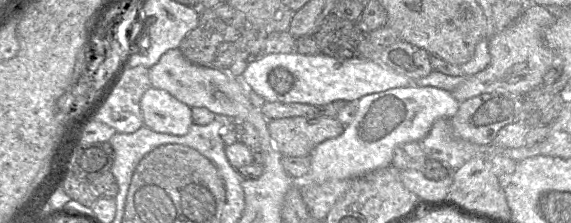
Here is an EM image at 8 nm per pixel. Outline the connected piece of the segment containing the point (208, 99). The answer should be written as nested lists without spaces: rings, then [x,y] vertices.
[[[178,48],[168,50],[165,54],[163,54],[161,56],[159,61],[154,66],[152,66],[149,70],[150,70],[150,81],[151,81],[152,87],[154,87],[156,89],[161,89],[161,90],[167,91],[173,97],[175,97],[176,99],[178,99],[182,103],[188,105],[189,107],[191,107],[191,108],[207,108],[208,110],[210,110],[211,112],[213,112],[216,115],[226,115],[227,117],[232,118],[233,120],[240,120],[242,122],[251,123],[256,128],[256,130],[258,131],[259,136],[260,136],[260,147],[263,151],[263,163],[264,163],[264,153],[269,153],[271,150],[270,145],[269,145],[269,140],[272,140],[272,139],[271,139],[269,129],[268,129],[269,120],[267,120],[265,118],[265,116],[262,114],[262,112],[260,111],[259,108],[255,107],[252,104],[252,102],[249,98],[249,89],[246,87],[246,85],[243,84],[241,79],[236,78],[232,74],[230,74],[228,70],[222,70],[217,67],[204,67],[204,66],[199,66],[198,64],[194,64],[194,63],[190,62],[189,60],[187,60]]]

